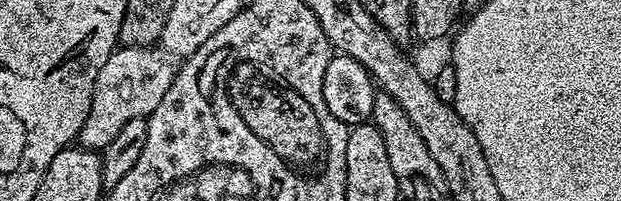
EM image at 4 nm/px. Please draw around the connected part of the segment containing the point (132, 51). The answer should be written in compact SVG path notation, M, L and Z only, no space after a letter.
M157 47L114 49L107 63L99 67L99 75L93 88L91 111L87 111L87 119L79 134L80 148L102 151L131 120L153 113L155 107L163 103L163 95L167 95L177 70L174 58Z

